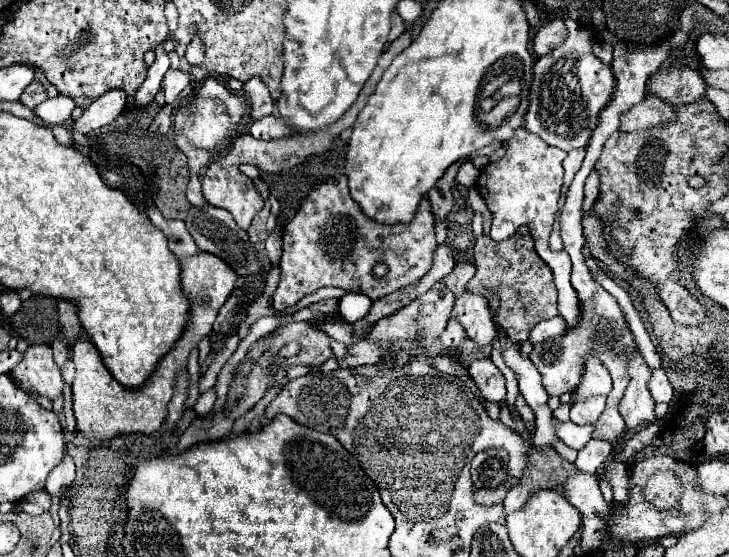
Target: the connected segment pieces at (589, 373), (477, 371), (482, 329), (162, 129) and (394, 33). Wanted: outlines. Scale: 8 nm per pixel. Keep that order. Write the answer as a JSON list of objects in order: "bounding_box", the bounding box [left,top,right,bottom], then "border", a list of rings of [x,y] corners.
[{"bounding_box":[572,356,612,400],"border":[[[588,356],[586,358],[586,372],[584,378],[580,382],[580,386],[576,388],[576,392],[572,394],[572,400],[576,398],[588,398],[588,396],[608,396],[612,390],[612,378],[610,372],[602,366],[602,362],[596,356]]]},{"bounding_box":[468,358,506,402],"border":[[[476,358],[468,366],[470,376],[474,378],[480,394],[488,402],[504,402],[506,388],[504,388],[504,376],[498,370],[498,366],[490,358]]]},{"bounding_box":[452,288,496,346],"border":[[[464,288],[462,296],[456,296],[454,308],[452,308],[452,318],[458,320],[466,334],[480,346],[490,346],[496,328],[492,322],[492,314],[490,314],[490,306],[484,300],[482,294],[470,292],[468,288]]]},{"bounding_box":[150,104,174,134],"border":[[[166,104],[166,106],[160,110],[160,114],[152,120],[150,130],[152,130],[152,132],[158,132],[158,134],[166,134],[166,132],[172,128],[172,120],[170,120],[172,112],[174,112],[174,106],[172,106],[172,104]]]},{"bounding_box":[388,12,404,42],"border":[[[398,12],[392,14],[392,30],[388,34],[388,42],[394,42],[404,32],[404,20],[398,16]]]}]

